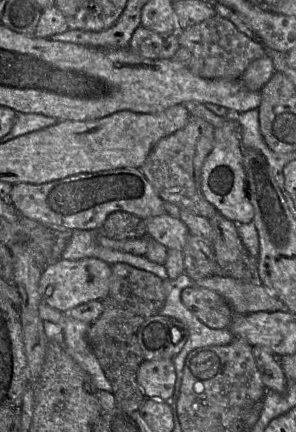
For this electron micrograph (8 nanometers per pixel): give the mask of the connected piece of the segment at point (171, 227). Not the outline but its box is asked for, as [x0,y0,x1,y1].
[145,212,189,250]

